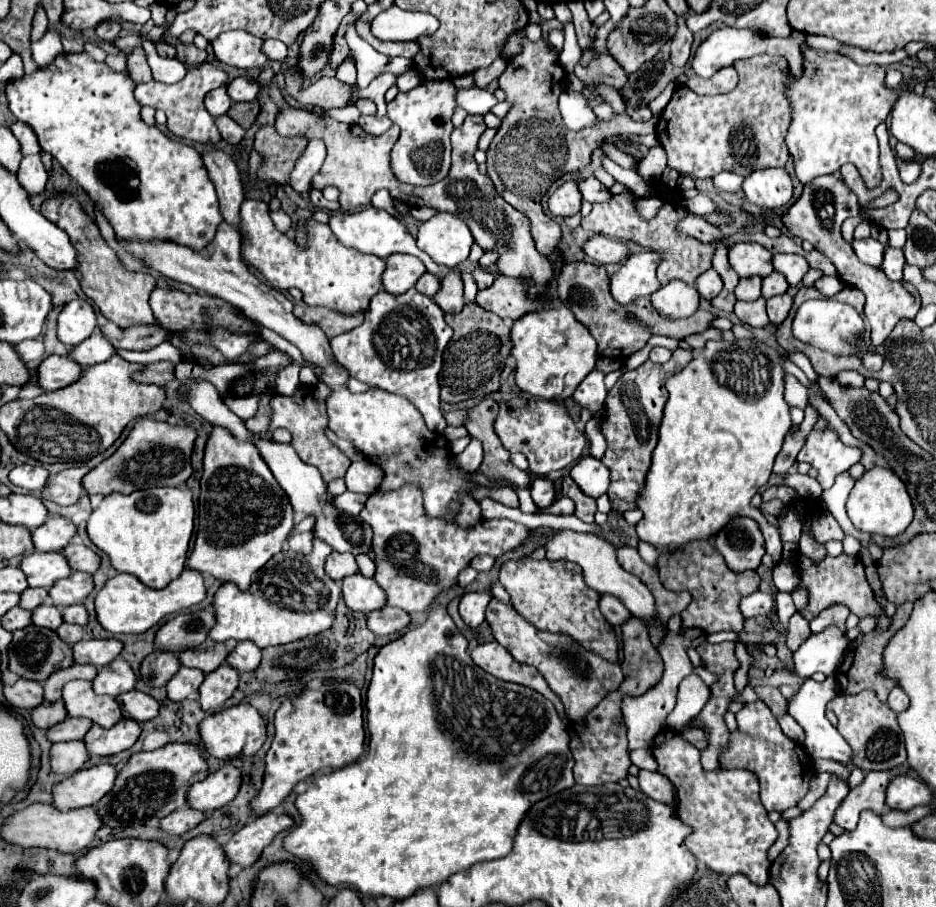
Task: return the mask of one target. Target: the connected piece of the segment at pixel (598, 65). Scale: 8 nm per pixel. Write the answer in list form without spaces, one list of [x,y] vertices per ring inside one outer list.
[[[609,53],[593,59],[589,63],[589,67],[583,67],[578,63],[574,69],[574,74],[591,91],[594,91],[597,81],[603,81],[607,85],[613,85],[617,91],[621,91],[621,87],[625,85],[625,79],[627,79],[627,73],[623,71],[623,67]]]

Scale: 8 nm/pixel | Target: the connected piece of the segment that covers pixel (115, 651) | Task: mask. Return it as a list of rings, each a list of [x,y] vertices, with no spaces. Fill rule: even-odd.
[[[87,639],[73,645],[73,655],[77,663],[91,663],[95,667],[105,667],[117,659],[123,651],[123,643],[117,639]]]

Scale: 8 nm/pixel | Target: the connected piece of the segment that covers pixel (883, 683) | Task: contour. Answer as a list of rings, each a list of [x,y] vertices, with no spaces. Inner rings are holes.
[[[903,603],[903,605],[899,605],[897,611],[895,611],[895,615],[891,617],[891,625],[887,627],[887,631],[877,633],[877,629],[873,629],[873,631],[869,631],[869,633],[861,633],[857,639],[853,639],[853,643],[849,643],[847,659],[843,661],[843,667],[837,671],[837,681],[839,681],[843,693],[859,693],[859,691],[863,691],[863,689],[875,689],[875,691],[877,691],[877,697],[879,697],[881,701],[887,699],[889,691],[891,691],[897,683],[891,681],[891,679],[883,679],[883,677],[879,675],[881,651],[883,651],[883,647],[887,645],[887,639],[891,639],[891,635],[897,631],[897,627],[901,627],[903,621],[909,619],[911,609],[913,609],[913,603]]]

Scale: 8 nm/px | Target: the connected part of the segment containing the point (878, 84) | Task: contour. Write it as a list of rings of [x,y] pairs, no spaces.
[[[809,49],[803,61],[803,77],[793,79],[789,97],[795,115],[785,141],[795,161],[795,175],[803,185],[819,175],[837,173],[843,163],[853,163],[867,187],[879,185],[881,171],[875,127],[889,117],[897,101],[895,89],[885,85],[883,67],[857,65],[843,55]]]

